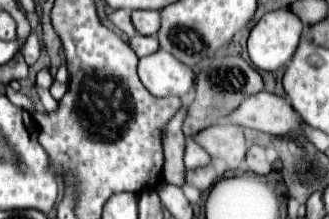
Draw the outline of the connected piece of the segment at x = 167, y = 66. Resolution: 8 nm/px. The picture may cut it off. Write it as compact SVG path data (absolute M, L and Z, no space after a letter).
M159 49L155 55L139 59L139 79L155 97L183 97L193 87L195 75L187 65Z

